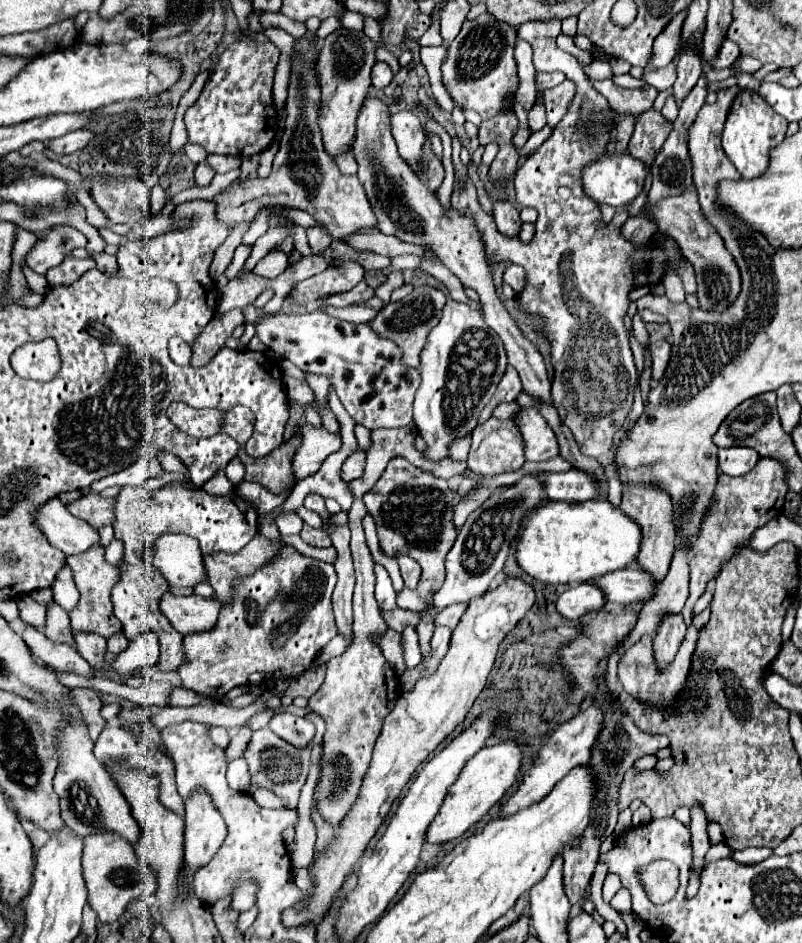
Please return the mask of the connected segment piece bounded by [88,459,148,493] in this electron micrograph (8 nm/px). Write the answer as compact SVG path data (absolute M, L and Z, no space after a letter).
M138 459L132 465L124 467L118 473L112 473L108 477L102 477L100 481L94 481L88 489L90 493L100 493L106 487L124 487L124 485L142 485L148 479L148 463L146 459Z

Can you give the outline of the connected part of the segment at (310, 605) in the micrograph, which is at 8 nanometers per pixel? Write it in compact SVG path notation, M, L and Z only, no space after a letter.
M284 547L284 553L268 567L256 573L237 578L232 583L232 603L220 609L216 629L212 633L192 633L184 637L186 665L178 669L182 687L198 695L222 701L226 693L238 685L260 685L270 679L294 679L302 675L326 643L336 637L336 621L332 613L332 591L336 587L334 565L308 559L296 553L292 547Z

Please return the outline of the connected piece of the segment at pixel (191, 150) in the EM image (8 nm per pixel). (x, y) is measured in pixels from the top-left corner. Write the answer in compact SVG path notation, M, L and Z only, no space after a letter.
M186 143L184 145L184 153L194 161L194 163L202 163L206 161L208 153L204 153L204 149L200 149L200 145L192 145L192 143Z

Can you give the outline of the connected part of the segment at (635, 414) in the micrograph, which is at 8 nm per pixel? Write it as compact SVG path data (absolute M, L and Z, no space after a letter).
M637 384L635 393L634 393L634 402L632 406L632 410L629 413L630 422L629 424L634 424L636 419L640 417L640 415L644 412L644 403L643 398L640 391L640 386Z

